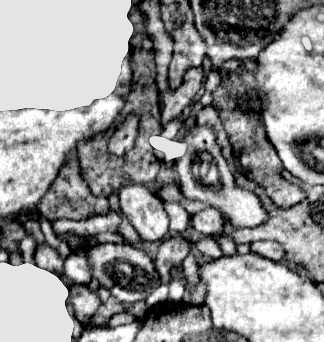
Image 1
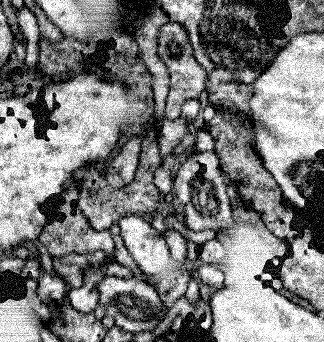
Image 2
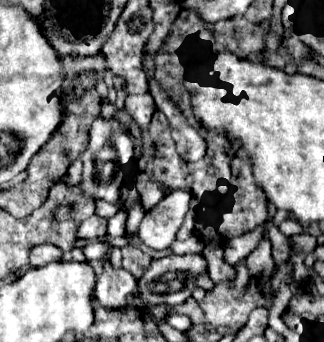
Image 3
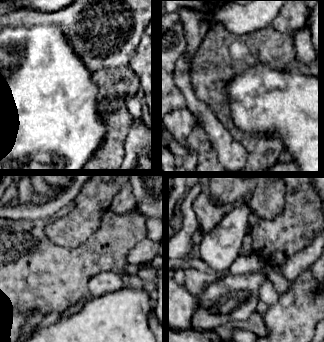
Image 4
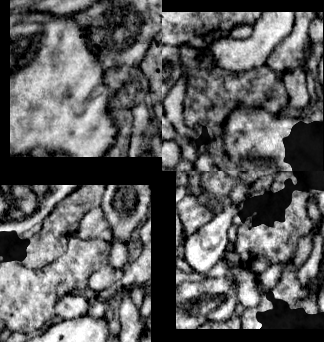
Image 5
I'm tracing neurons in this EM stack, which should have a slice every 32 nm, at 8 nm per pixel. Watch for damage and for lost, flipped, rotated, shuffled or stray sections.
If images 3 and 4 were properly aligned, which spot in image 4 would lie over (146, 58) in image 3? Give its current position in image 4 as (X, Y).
(180, 72)

